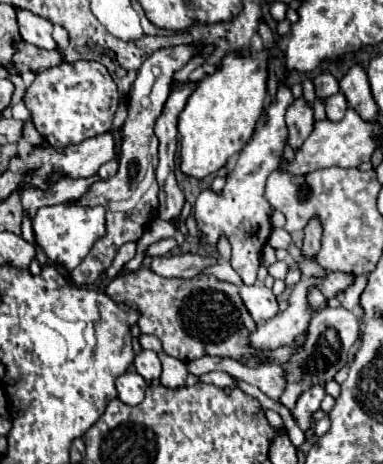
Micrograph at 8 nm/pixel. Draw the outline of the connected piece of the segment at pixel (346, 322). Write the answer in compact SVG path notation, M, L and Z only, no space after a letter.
M326 307L326 309L320 309L312 317L312 321L308 325L306 343L302 345L302 349L298 349L298 353L294 353L290 363L284 365L288 385L286 385L280 401L286 409L290 409L290 411L294 409L298 393L302 393L302 389L306 389L306 385L314 385L314 381L326 383L328 379L332 379L336 375L336 371L340 371L348 363L350 351L358 339L358 329L360 329L360 319L344 307Z

